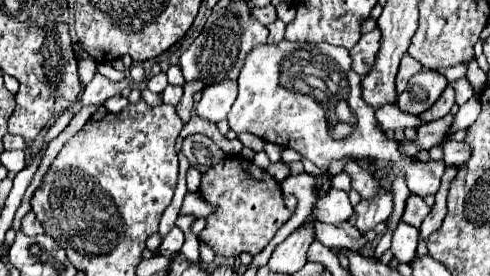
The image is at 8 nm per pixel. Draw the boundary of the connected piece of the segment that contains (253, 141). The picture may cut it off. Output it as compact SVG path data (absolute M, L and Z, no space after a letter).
M248 132L238 134L237 138L241 140L245 147L254 150L254 152L262 151L266 144L265 140Z

